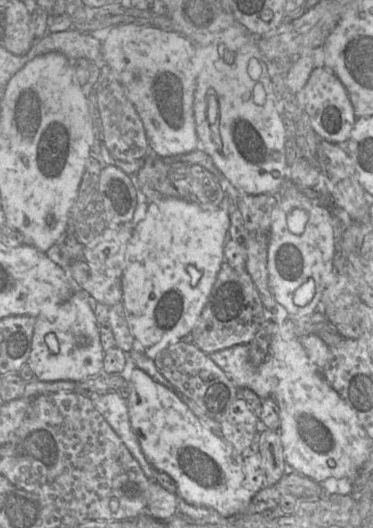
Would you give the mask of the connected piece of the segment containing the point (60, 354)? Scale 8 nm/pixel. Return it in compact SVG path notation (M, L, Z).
M76 289L57 307L49 307L36 317L31 353L27 363L36 379L52 382L71 380L79 382L103 373L104 350L93 310L93 300Z

